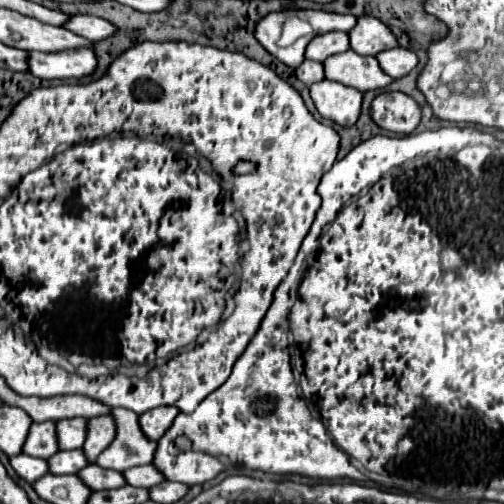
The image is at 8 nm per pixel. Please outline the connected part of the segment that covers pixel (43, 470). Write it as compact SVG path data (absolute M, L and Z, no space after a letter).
M24 453L22 455L16 455L16 457L10 457L10 465L28 483L38 481L40 477L44 477L44 475L50 473L48 461L38 459L38 457L30 457L30 455L24 455Z

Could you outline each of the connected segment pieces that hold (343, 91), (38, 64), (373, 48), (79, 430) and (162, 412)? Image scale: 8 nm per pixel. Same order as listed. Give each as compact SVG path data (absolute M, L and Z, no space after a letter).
M324 79L318 85L312 85L310 97L318 113L324 119L338 123L340 127L356 125L362 113L362 93L342 83L334 83L330 79Z
M76 49L64 53L30 51L30 69L38 79L82 79L96 71L96 55L92 49Z
M360 17L356 27L348 33L350 45L358 55L376 57L382 51L398 47L394 33L376 17Z
M64 419L56 423L60 449L80 449L84 445L84 425L88 419Z
M152 409L152 413L142 413L140 415L140 427L144 429L144 435L150 437L152 441L158 441L166 429L172 425L174 417L178 415L178 409Z

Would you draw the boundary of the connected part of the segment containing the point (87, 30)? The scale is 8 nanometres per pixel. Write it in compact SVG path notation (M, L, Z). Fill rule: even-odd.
M72 15L72 19L66 23L66 29L80 37L86 37L92 43L102 41L104 37L112 37L112 33L116 33L116 25L94 15Z

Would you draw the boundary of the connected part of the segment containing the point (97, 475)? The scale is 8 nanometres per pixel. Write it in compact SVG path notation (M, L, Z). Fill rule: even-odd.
M88 465L84 467L80 473L80 479L92 489L92 491L102 491L102 489L116 489L116 487L124 487L124 475L118 471L110 471L110 469L100 469L98 465Z

